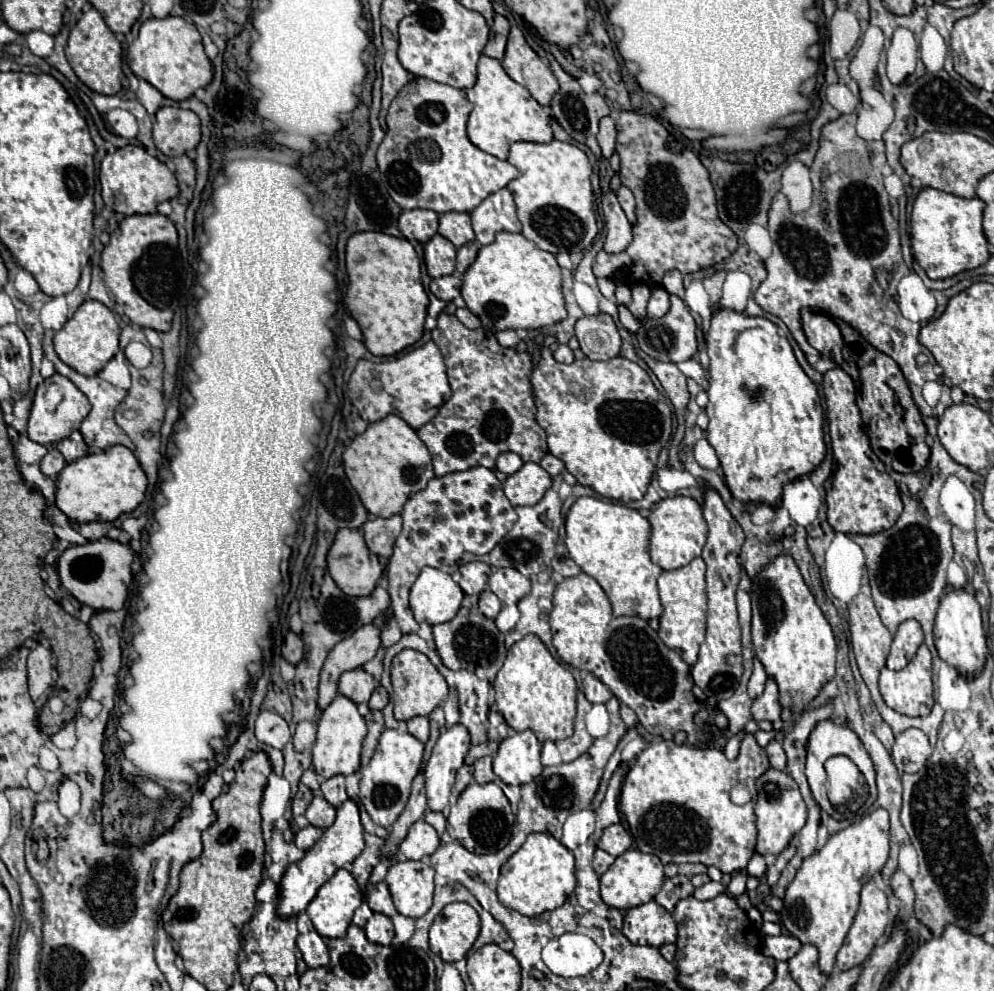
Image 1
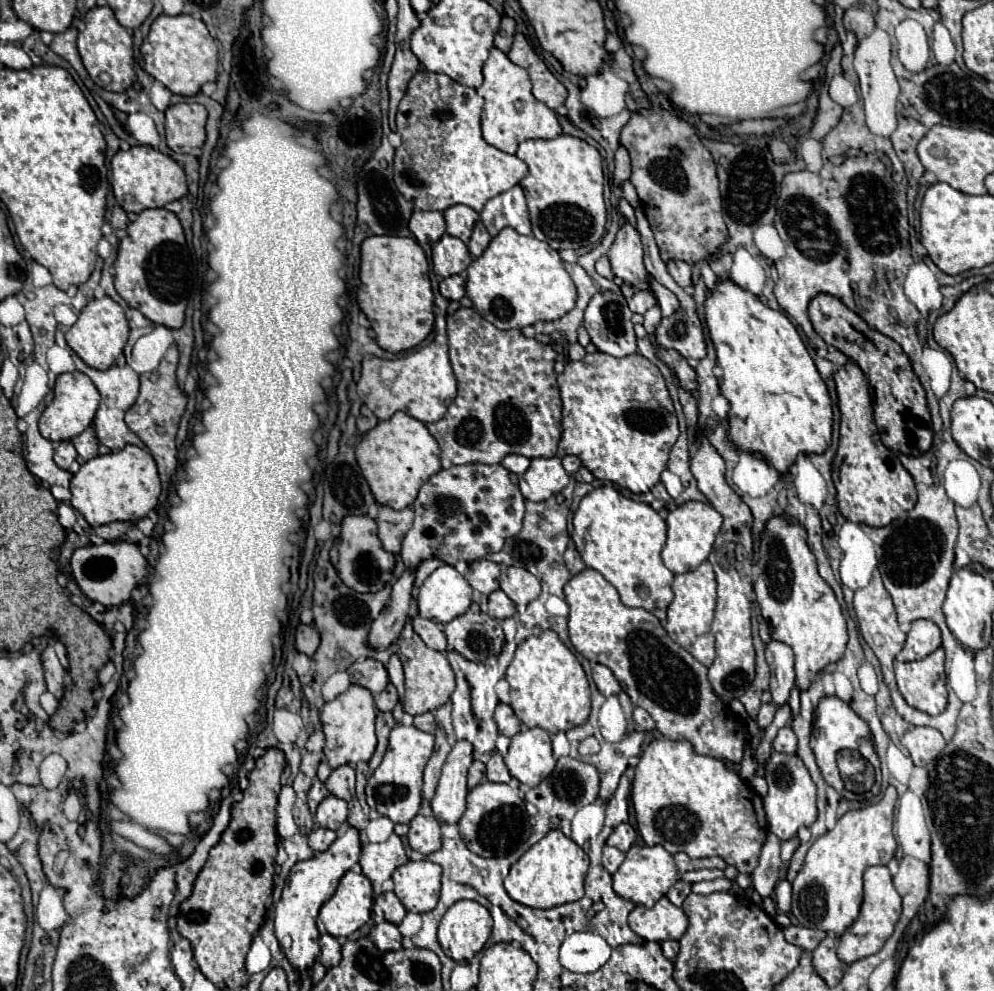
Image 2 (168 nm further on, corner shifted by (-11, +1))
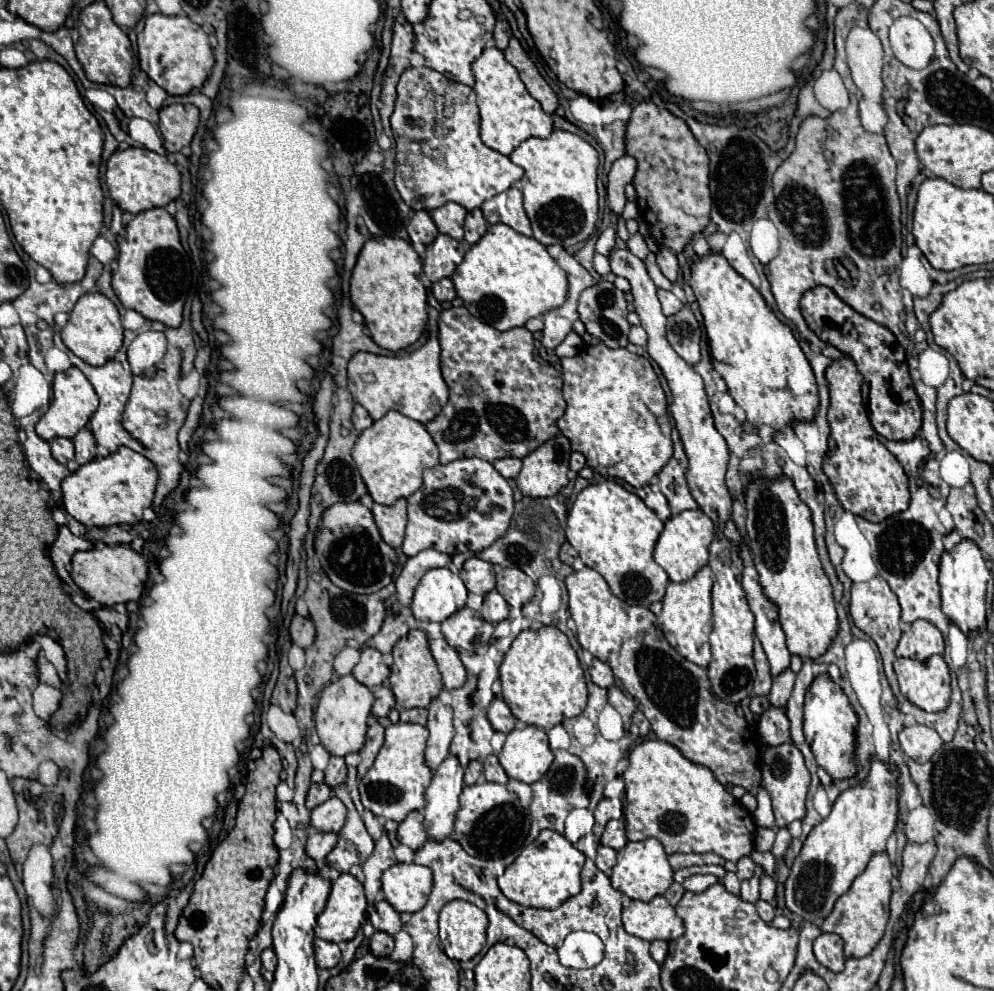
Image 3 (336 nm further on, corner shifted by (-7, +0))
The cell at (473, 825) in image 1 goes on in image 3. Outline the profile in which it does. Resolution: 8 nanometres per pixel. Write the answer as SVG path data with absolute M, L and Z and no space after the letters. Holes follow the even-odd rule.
M476 782L464 786L460 794L460 812L452 836L468 854L476 858L504 858L524 846L526 840L526 812L516 794L506 786L494 782Z

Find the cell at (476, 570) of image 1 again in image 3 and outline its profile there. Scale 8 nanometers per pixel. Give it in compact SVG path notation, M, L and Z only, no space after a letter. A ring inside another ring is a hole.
M478 556L468 558L458 574L460 574L462 582L466 584L468 592L474 592L474 594L482 594L484 596L484 594L488 594L490 590L496 588L492 564L490 562L484 562Z

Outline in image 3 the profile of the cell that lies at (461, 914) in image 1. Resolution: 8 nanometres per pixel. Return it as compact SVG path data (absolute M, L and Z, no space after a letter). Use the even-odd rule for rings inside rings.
M452 900L440 910L440 942L448 958L472 960L486 942L488 916L478 906Z

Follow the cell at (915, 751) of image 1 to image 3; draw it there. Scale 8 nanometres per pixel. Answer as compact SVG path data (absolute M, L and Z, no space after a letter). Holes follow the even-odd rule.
M916 724L900 732L900 746L908 758L916 762L928 762L934 756L934 752L940 750L942 738L936 730Z

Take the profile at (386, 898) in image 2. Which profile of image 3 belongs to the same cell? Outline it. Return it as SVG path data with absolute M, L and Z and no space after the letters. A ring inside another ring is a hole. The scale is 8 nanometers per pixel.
M386 900L378 902L374 908L375 914L369 914L368 917L377 931L388 932L390 936L394 936L396 932L402 930L400 912L396 912Z

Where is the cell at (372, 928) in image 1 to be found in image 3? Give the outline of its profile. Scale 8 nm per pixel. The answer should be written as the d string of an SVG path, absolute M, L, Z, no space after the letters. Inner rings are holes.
M374 932L372 938L368 940L368 948L378 958L390 956L394 950L394 938L390 934L384 934L384 932Z

